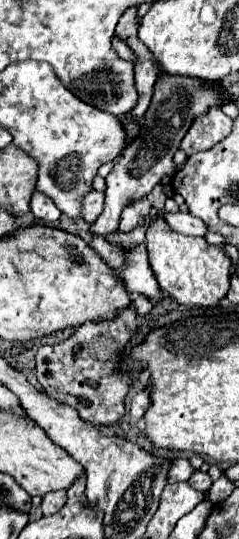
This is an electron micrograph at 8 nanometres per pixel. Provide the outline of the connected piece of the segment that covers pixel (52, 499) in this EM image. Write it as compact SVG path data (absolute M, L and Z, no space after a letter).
M51 491L51 493L45 493L43 495L43 503L41 503L41 509L43 509L43 515L53 515L57 513L67 501L67 491Z

